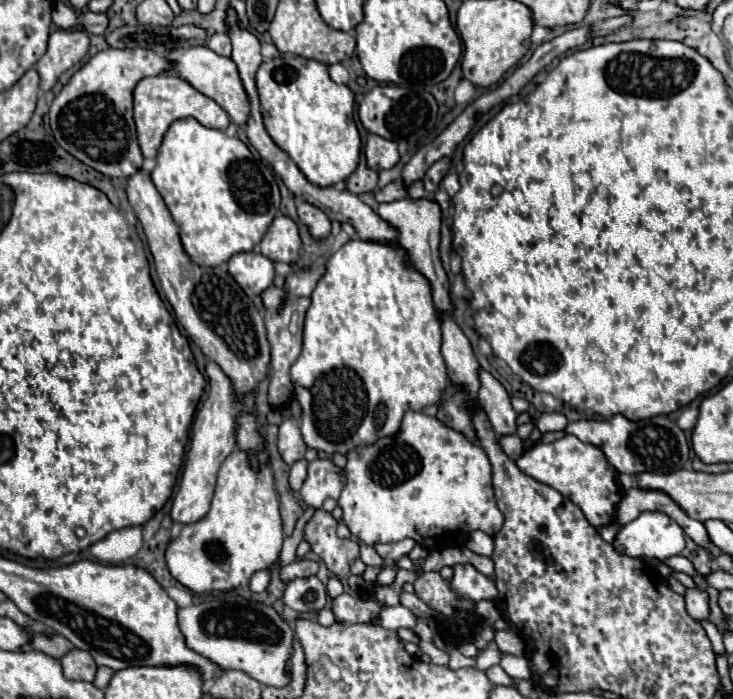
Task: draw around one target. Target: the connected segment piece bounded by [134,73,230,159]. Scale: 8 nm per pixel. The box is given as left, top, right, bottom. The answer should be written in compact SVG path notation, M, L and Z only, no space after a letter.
M160 73L156 77L144 77L142 81L138 81L138 85L134 87L134 121L138 131L138 143L146 159L156 157L166 129L170 127L172 121L182 117L194 117L204 127L220 129L220 131L224 131L230 123L228 113L216 101L202 95L200 91L196 91L192 85L188 85L184 79L176 75Z

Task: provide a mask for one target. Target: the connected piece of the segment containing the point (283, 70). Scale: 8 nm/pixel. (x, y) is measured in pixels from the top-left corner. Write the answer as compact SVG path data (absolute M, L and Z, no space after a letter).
M298 55L264 61L256 73L264 127L310 183L328 187L344 181L358 167L360 135L354 123L354 95L346 85L330 79L328 67Z

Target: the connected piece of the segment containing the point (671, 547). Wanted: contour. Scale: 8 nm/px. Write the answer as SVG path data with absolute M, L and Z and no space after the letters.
M642 513L636 521L624 525L612 545L628 557L668 559L684 549L684 531L664 513Z

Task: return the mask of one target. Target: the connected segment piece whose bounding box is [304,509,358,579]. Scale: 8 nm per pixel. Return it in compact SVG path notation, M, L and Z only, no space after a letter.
M316 509L314 515L304 525L304 541L310 543L312 551L326 563L326 567L336 573L338 579L346 579L348 565L358 559L358 543L350 539L340 539L336 535L336 519L324 509Z

